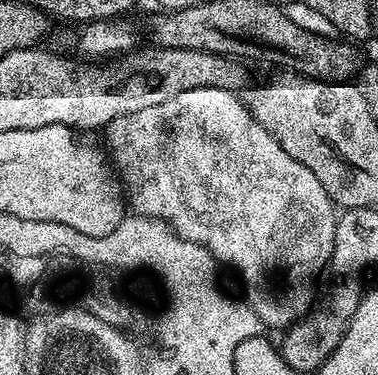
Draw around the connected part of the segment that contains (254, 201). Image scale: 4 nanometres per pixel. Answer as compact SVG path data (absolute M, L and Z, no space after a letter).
M192 88L180 92L180 96L172 96L172 100L164 100L164 104L152 104L152 108L140 108L140 112L132 112L112 120L104 127L104 146L112 155L112 165L120 179L128 206L135 214L144 218L159 218L161 222L167 222L174 233L179 234L184 240L195 242L205 246L211 256L217 258L223 267L231 266L242 277L242 286L246 289L244 300L256 312L256 316L262 321L263 327L282 326L289 328L295 322L307 317L311 313L310 305L314 302L314 281L318 273L325 271L330 265L332 248L334 247L334 229L338 223L336 217L336 203L330 199L328 192L320 188L320 180L300 164L300 160L294 160L256 124L256 120L243 105L239 95L233 90L221 90L220 88Z

